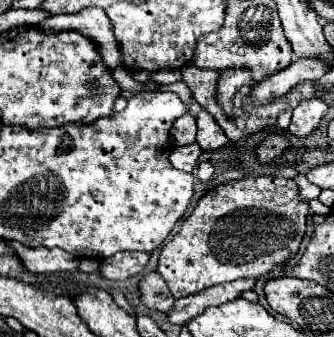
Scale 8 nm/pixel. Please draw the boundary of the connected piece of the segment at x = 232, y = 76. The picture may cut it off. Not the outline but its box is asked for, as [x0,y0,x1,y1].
[219,69,257,113]

